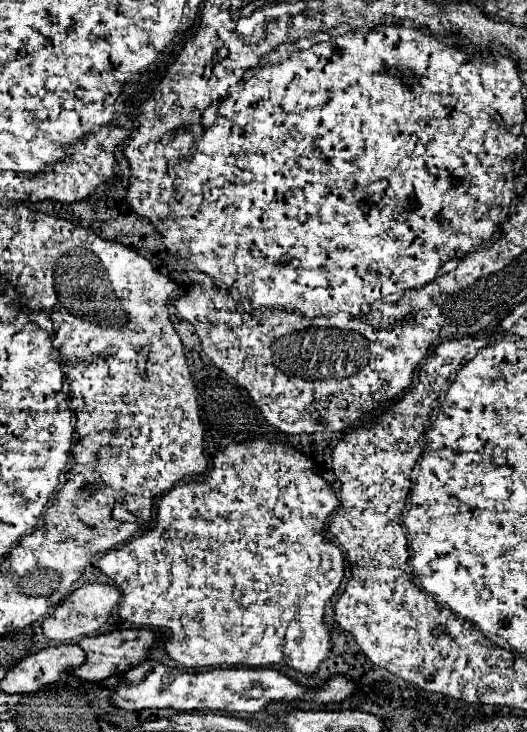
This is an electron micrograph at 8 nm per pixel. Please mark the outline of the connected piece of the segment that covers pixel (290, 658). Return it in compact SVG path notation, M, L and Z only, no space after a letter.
M257 439L257 441L249 441L249 443L241 443L241 445L229 445L225 451L215 455L213 471L207 473L207 477L203 481L173 487L159 499L157 505L159 505L157 525L151 531L143 533L141 537L135 537L127 545L105 553L97 565L123 591L123 599L119 605L119 617L127 619L135 625L167 629L165 633L169 633L169 639L165 641L165 649L167 649L169 657L173 657L178 665L185 668L267 668L269 665L289 665L305 675L315 673L319 663L329 655L329 649L331 649L329 633L323 625L323 615L325 615L325 603L335 595L335 591L339 589L339 585L343 581L345 563L341 563L341 561L345 561L345 559L343 559L341 549L325 539L325 531L323 531L325 523L327 523L329 515L337 509L339 501L337 501L333 489L329 487L329 483L323 481L313 471L313 463L299 451L287 449L283 445L273 445L265 439Z

